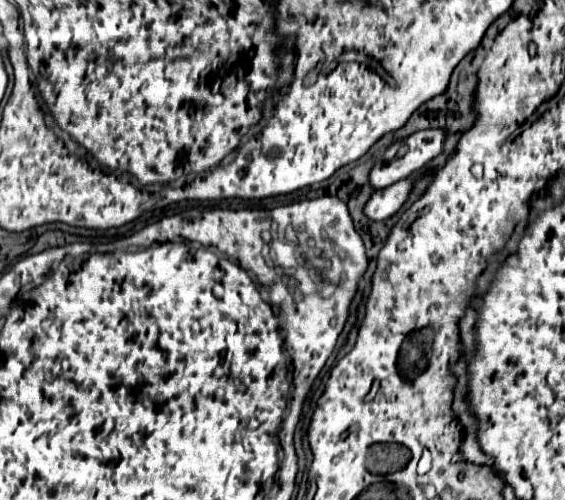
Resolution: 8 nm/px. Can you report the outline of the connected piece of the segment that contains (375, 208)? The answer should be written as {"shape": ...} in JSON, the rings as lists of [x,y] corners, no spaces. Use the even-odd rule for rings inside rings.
{"shape":[[[402,179],[400,183],[394,183],[390,187],[376,189],[366,205],[366,215],[374,221],[390,219],[392,215],[396,215],[402,209],[402,205],[410,197],[412,189],[414,189],[412,179]]]}

